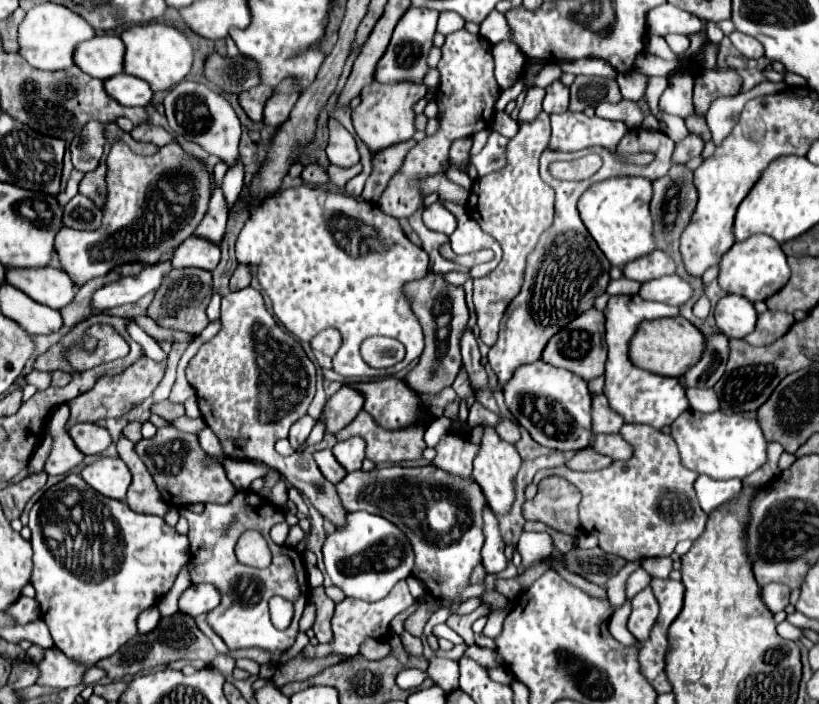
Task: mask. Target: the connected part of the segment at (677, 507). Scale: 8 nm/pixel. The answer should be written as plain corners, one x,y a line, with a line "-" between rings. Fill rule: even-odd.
624,424
620,434
634,446
634,454
626,462
612,462
604,470
596,472
576,472
566,466
538,470
534,476
534,484
538,484
546,476
562,476
572,482
582,492
580,502
580,524
588,534
594,534
600,540
600,548
608,554
616,554
624,560
642,560
652,556
670,556
674,546
680,540
696,540
708,522
708,514
702,512
696,494
694,494
694,480
698,472
692,472
680,464
678,448
672,436
654,430
652,426
644,424

